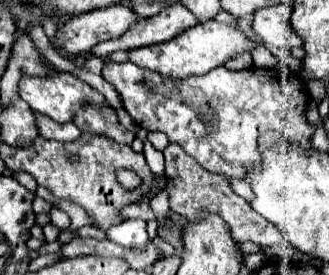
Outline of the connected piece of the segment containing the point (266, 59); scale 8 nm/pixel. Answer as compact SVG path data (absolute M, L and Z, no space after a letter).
M266 47L256 49L254 55L252 55L252 59L254 59L254 65L256 65L256 67L264 67L264 69L272 69L272 67L278 63L276 57L274 57Z

